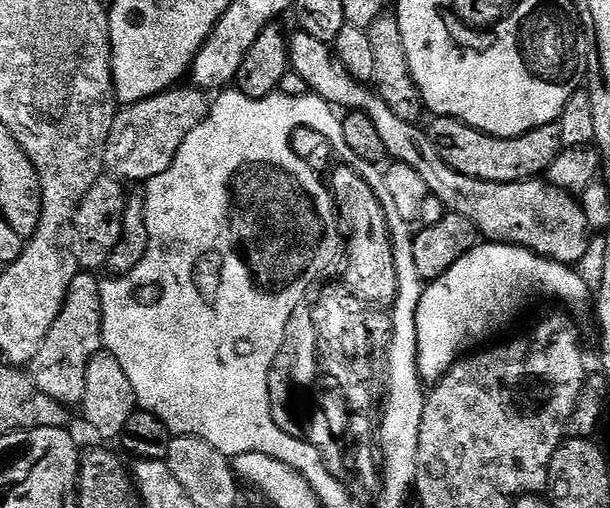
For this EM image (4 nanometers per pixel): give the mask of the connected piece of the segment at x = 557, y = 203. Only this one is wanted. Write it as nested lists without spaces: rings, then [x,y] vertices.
[[[301,29],[290,35],[291,70],[305,80],[312,95],[320,97],[331,107],[343,112],[360,110],[377,127],[385,140],[388,159],[409,164],[425,180],[428,191],[447,205],[452,214],[465,216],[473,223],[484,239],[505,242],[509,246],[520,246],[531,250],[542,258],[552,258],[574,267],[587,254],[589,227],[580,199],[567,190],[555,186],[549,180],[528,180],[525,182],[486,182],[473,176],[458,174],[437,152],[430,133],[422,125],[401,120],[385,104],[378,90],[368,83],[359,82],[349,68],[335,55],[328,43],[309,36]]]

